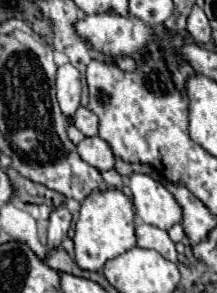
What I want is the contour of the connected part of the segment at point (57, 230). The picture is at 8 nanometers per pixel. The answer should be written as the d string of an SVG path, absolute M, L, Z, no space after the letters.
M66 202L52 210L50 222L48 222L48 248L58 248L60 242L66 238L66 232L70 228L70 210L66 208Z

